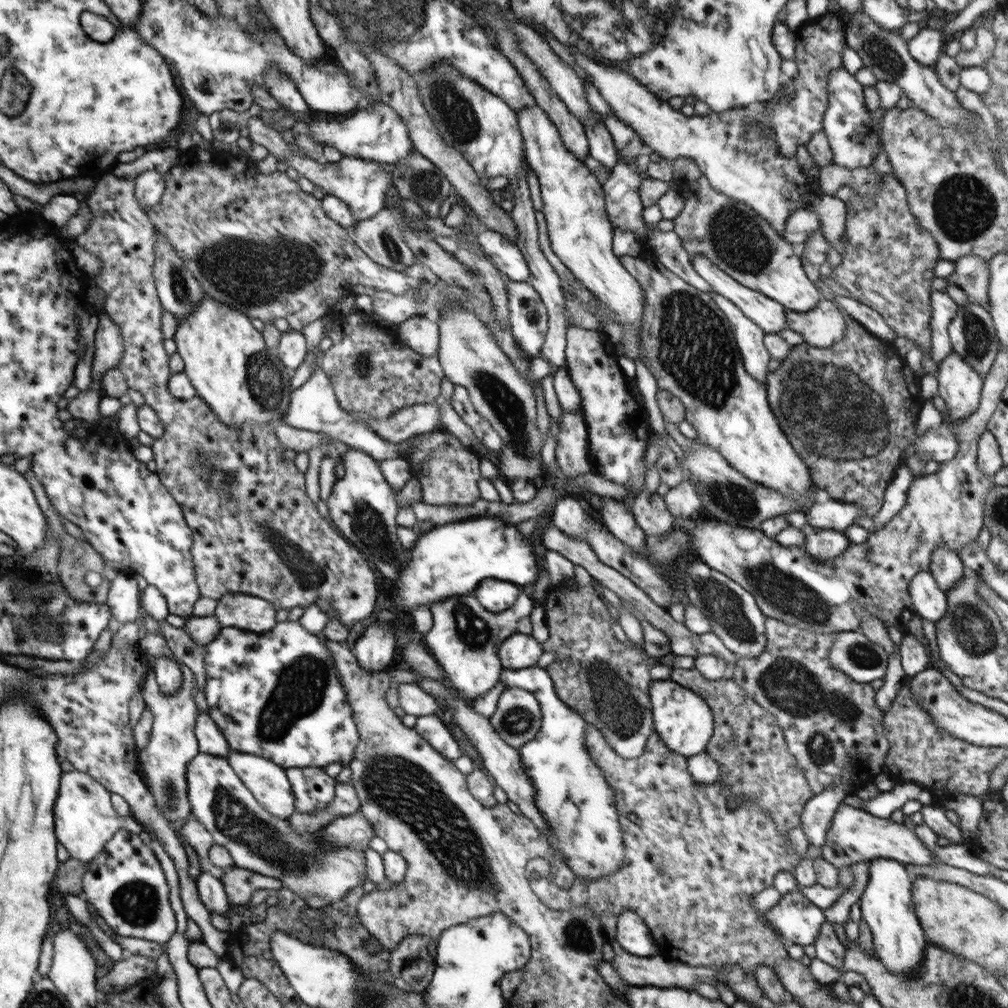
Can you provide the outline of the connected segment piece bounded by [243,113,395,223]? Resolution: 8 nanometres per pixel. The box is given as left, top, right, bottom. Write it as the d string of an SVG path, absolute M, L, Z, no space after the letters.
M246 113L243 116L246 116L249 138L253 143L255 142L267 148L280 162L285 160L290 168L294 168L298 172L299 176L304 176L311 183L314 183L315 187L322 189L325 195L336 195L340 200L343 200L349 205L352 214L355 216L356 223L360 220L372 218L386 207L385 194L392 185L394 164L362 160L344 154L338 162L328 162L318 166L315 160L292 149L282 139L282 135L275 129L268 128L260 117L246 115Z

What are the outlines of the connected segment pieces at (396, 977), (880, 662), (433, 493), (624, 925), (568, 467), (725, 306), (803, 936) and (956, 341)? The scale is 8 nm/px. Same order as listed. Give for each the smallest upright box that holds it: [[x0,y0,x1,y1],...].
[[389,935,435,992],[829,631,889,682],[404,425,481,506],[616,911,659,957],[556,409,592,478],[708,292,771,380],[764,889,828,947],[947,301,1001,378]]

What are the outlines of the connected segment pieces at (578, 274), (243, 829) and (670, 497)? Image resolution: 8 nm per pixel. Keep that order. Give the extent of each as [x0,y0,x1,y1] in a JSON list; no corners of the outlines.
[[517,105,645,359],[187,753,368,906],[664,480,703,518]]

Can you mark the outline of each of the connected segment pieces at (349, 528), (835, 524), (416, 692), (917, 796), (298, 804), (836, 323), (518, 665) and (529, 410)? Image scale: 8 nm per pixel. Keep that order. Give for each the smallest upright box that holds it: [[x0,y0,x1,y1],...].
[[326,449,411,583],[806,498,864,531],[393,683,438,717],[862,784,933,819],[288,768,337,814],[787,298,846,348],[497,632,544,670],[437,305,546,481]]

